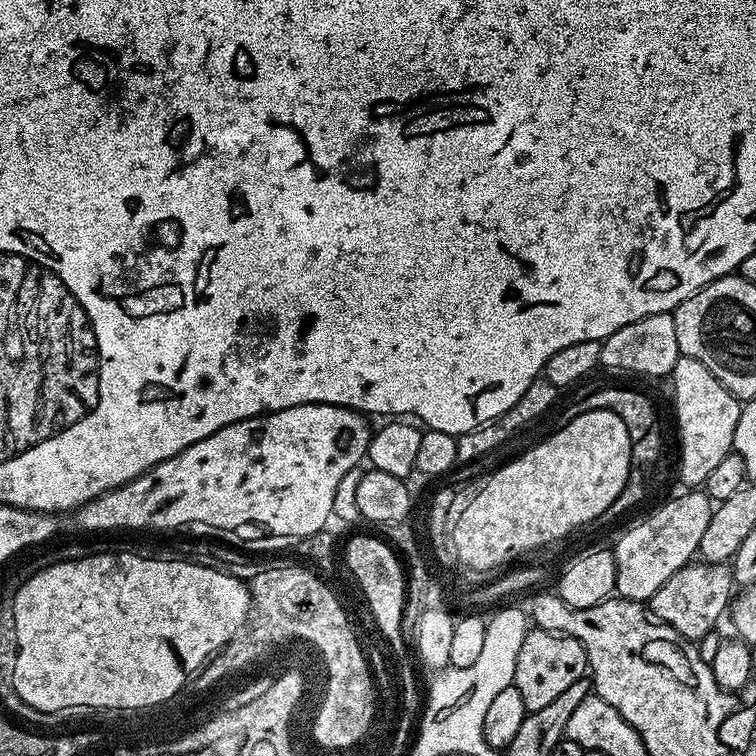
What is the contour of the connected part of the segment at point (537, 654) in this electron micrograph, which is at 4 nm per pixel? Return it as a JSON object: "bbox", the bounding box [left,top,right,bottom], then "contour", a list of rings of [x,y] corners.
{"bbox":[514,630,589,713],"contour":[[[529,630],[522,642],[522,650],[518,650],[518,666],[514,666],[514,687],[522,694],[525,713],[542,710],[542,706],[550,706],[562,690],[574,686],[574,682],[585,679],[589,671],[586,650],[574,638],[561,636],[558,632],[542,632]]]}

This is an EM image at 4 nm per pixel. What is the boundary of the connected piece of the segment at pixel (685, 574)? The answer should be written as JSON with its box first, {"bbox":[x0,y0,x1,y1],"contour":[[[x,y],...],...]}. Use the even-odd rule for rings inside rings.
{"bbox":[646,562,734,642],"contour":[[[689,562],[678,570],[646,602],[646,607],[655,619],[668,624],[687,640],[697,642],[710,634],[720,620],[720,615],[729,611],[734,595],[732,569],[728,564],[709,564],[707,562]]]}

